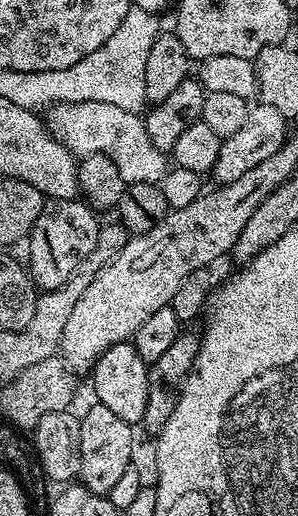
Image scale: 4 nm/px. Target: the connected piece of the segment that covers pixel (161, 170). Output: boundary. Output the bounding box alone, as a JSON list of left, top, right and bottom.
[46,101,169,184]

